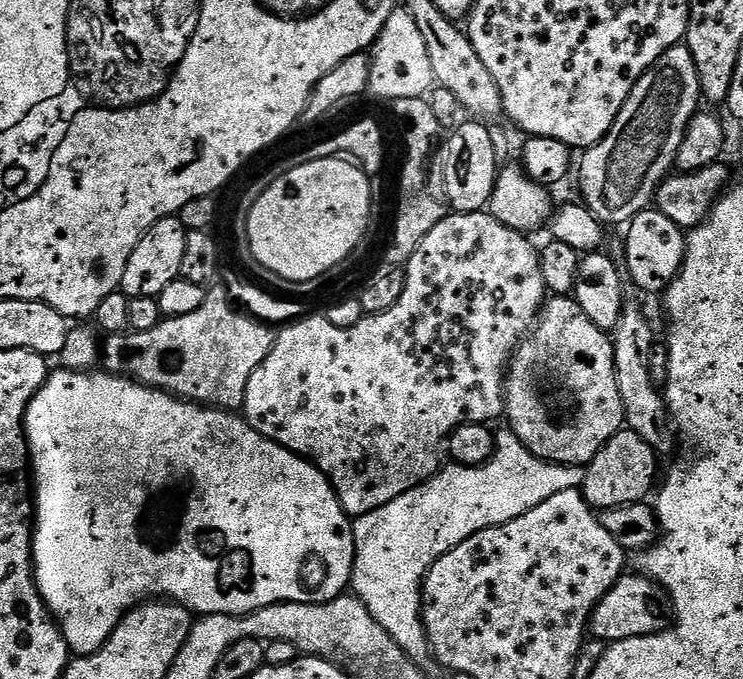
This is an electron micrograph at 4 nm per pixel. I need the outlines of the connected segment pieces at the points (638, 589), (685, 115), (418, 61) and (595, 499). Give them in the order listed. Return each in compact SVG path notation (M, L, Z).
M625 574L604 595L602 602L594 606L592 617L588 620L587 631L596 640L604 640L605 645L617 644L626 638L653 636L659 632L667 632L673 623L672 599L654 580L643 574L631 576Z
M687 43L675 44L630 90L614 126L578 160L582 203L605 225L627 225L655 201L660 184L676 167L678 146L701 107L698 70Z
M397 10L390 14L386 26L380 31L380 37L370 49L371 68L367 87L376 96L395 102L402 98L424 98L433 87L430 53L426 51L426 38L418 30L418 22L406 10Z
M631 430L616 432L614 438L610 438L610 442L606 442L602 451L586 465L582 489L584 501L596 510L626 507L628 504L647 501L657 483L656 452L657 449L646 443L637 432Z

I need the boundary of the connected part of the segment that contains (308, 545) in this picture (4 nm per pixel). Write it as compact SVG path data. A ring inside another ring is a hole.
M60 370L53 371L48 377L48 381L40 387L38 394L28 404L28 409L24 414L23 438L26 441L28 454L30 457L30 472L36 475L34 480L34 531L32 534L32 563L34 565L34 575L36 578L36 589L40 591L40 597L44 599L44 604L52 614L52 619L60 628L60 633L64 636L64 641L68 644L69 653L76 656L89 656L94 654L110 638L110 634L118 626L118 622L128 612L134 608L139 608L145 602L175 602L188 609L193 614L209 616L210 614L230 614L231 616L247 616L254 610L262 610L266 606L275 604L285 604L286 602L306 602L307 604L325 604L334 598L345 595L346 589L352 582L352 567L354 566L354 534L352 533L352 520L344 507L340 504L340 499L336 496L336 491L332 488L332 483L321 468L310 463L304 457L278 446L270 438L258 434L249 426L243 415L233 414L228 410L210 408L202 404L193 404L187 400L180 399L179 396L171 396L168 392L162 392L158 388L147 388L144 384L138 384L131 378L123 376L113 376L107 370Z

